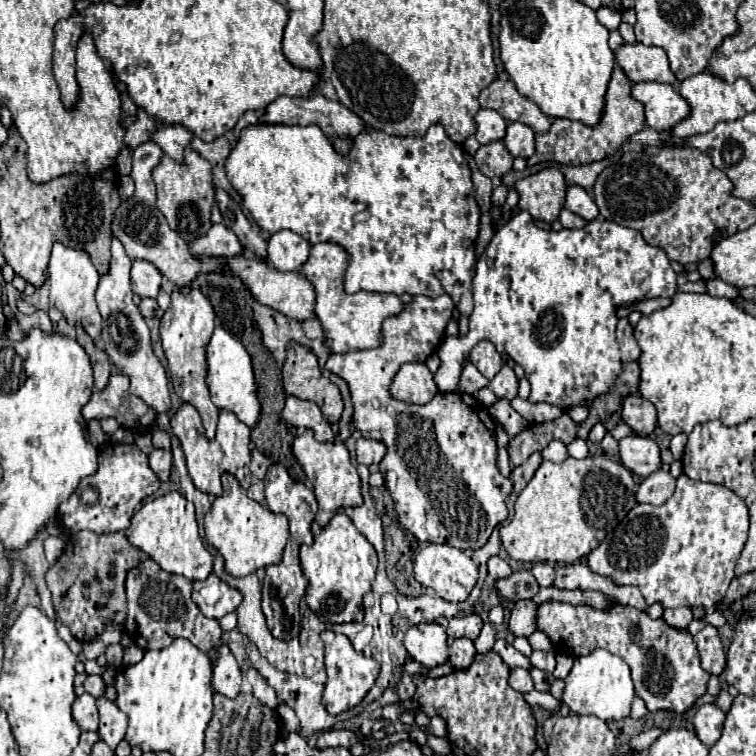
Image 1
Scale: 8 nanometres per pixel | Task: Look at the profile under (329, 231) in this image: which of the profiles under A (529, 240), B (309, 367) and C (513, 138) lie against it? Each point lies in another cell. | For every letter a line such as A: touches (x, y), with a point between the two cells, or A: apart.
A: touches (472, 301)
B: apart
C: apart

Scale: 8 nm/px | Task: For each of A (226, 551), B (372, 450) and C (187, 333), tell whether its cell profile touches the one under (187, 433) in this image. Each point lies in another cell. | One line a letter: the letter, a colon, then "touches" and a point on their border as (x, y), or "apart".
A: touches (222, 486)
B: apart
C: touches (202, 422)

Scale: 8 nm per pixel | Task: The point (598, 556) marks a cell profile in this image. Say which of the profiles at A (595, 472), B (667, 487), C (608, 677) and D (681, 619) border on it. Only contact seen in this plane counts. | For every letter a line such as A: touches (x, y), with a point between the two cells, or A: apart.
A: touches (612, 528)
B: touches (665, 501)
C: apart
D: touches (682, 606)

